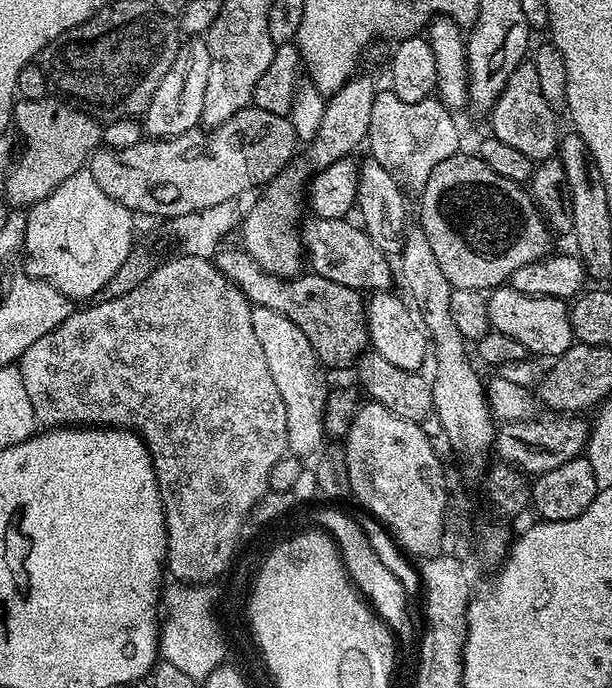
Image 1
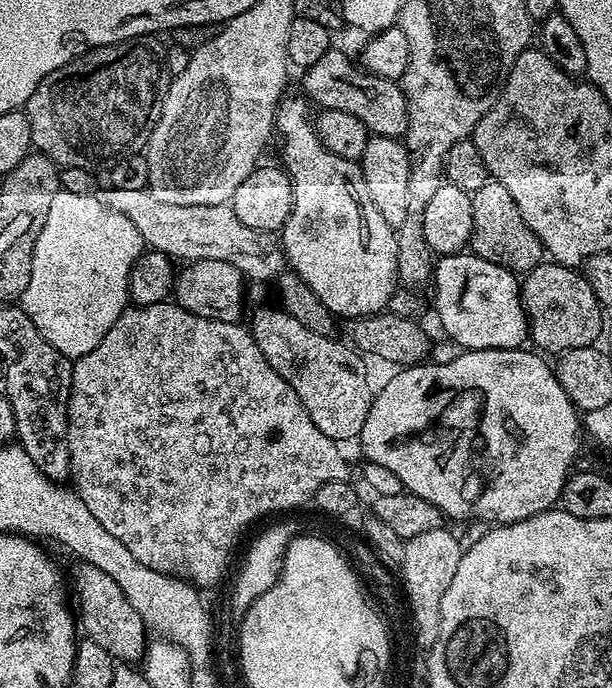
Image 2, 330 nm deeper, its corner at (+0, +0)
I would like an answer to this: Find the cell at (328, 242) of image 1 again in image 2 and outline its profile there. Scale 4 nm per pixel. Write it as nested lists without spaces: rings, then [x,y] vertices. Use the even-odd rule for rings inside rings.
[[[108,186],[105,189],[105,192],[99,193],[100,201],[106,206],[110,206],[110,210],[118,210],[118,214],[126,214],[126,218],[130,218],[130,222],[134,222],[134,227],[138,229],[138,234],[144,240],[145,245],[149,249],[160,251],[171,257],[173,261],[221,260],[230,262],[230,266],[238,266],[240,273],[249,281],[272,282],[285,271],[286,261],[283,247],[271,235],[257,234],[254,230],[250,230],[250,226],[238,222],[238,214],[234,214],[231,203],[218,206],[170,206],[158,202],[158,198],[154,198],[154,194],[147,188],[118,190]]]

